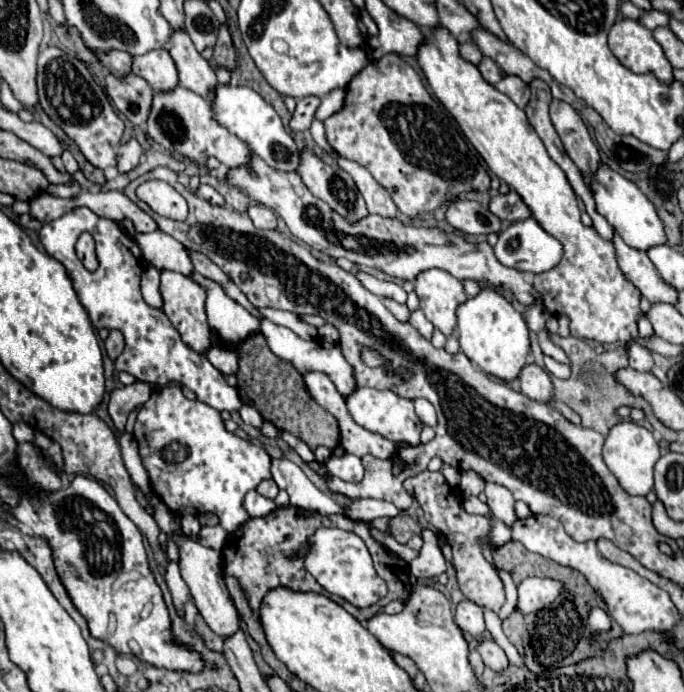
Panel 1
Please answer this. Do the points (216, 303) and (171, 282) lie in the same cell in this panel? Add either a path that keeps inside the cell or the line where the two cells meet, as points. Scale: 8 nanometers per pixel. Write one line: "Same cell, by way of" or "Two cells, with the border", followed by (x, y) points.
Two cells, with the border (192, 278), (194, 279), (194, 281), (200, 283), (202, 287), (206, 288), (207, 299), (205, 310), (207, 313), (207, 320), (212, 334)

